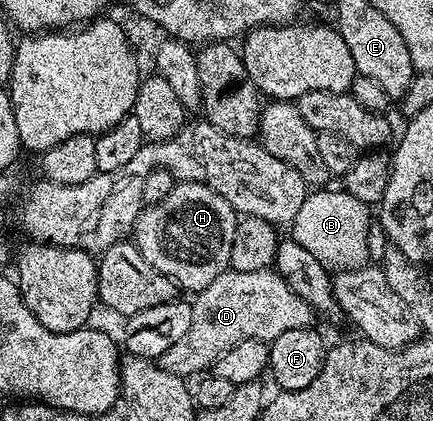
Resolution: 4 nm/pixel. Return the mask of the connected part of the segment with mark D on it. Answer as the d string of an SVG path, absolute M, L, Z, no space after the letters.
M274 269L252 273L226 270L208 287L197 292L191 305L193 307L192 324L188 331L178 342L172 343L172 347L168 347L164 355L156 358L158 368L183 379L190 379L190 376L196 373L200 375L213 368L220 355L236 347L237 344L244 343L247 339L260 339L269 343L274 341L277 335L282 335L284 331L309 328L313 324L312 319L314 320L313 310L295 295L295 292L288 287L286 280Z

